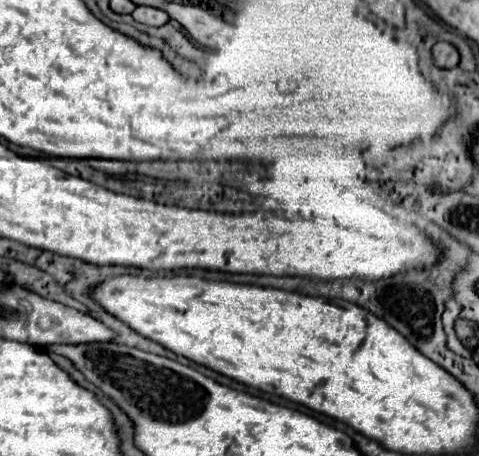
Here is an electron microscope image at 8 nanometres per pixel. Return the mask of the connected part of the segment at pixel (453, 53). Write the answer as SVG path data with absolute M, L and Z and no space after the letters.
M438 41L432 47L432 57L434 57L434 65L438 69L452 69L460 61L460 55L458 55L456 47L450 45L450 43L446 43L446 41Z

